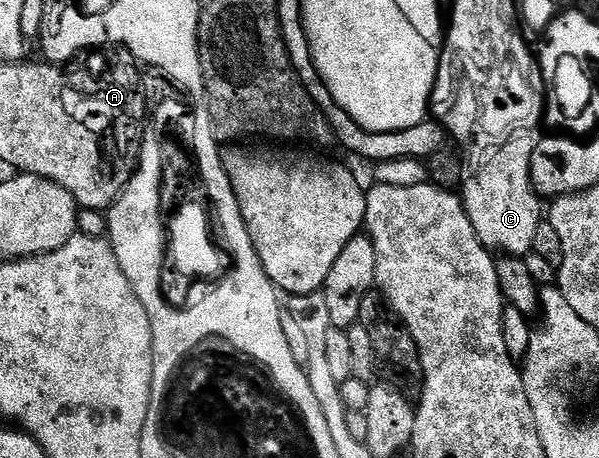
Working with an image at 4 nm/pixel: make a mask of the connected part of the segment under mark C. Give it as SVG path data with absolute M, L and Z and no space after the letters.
M531 133L512 134L462 188L463 208L469 221L479 240L492 252L516 257L532 254L533 237L537 237L539 224L545 219L545 207L539 204L541 196L531 180L536 140Z

